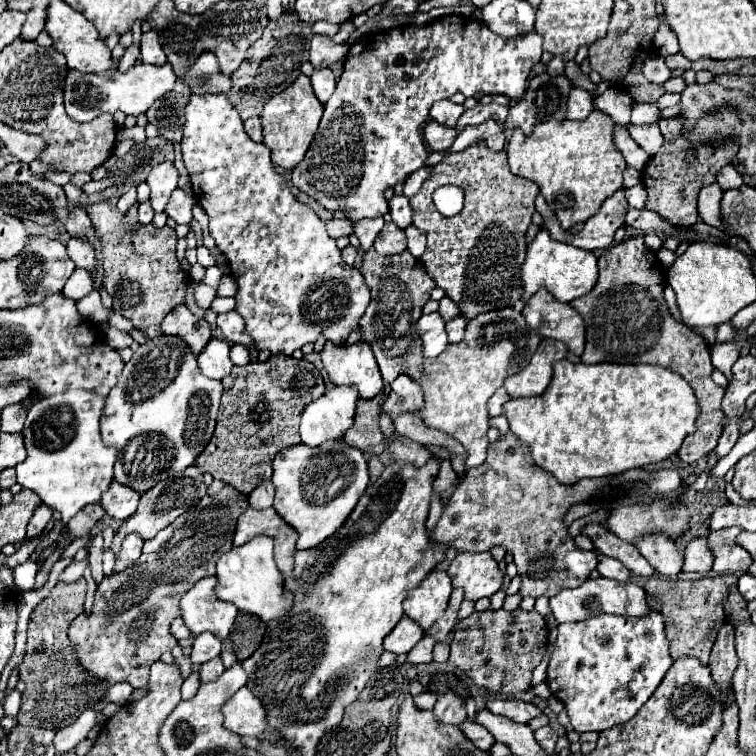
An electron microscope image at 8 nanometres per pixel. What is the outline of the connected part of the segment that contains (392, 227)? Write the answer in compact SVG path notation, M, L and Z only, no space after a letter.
M388 222L382 232L376 236L376 242L374 242L374 250L380 252L380 254L398 254L398 252L404 252L406 250L406 236L404 236L404 230L400 230L396 224Z

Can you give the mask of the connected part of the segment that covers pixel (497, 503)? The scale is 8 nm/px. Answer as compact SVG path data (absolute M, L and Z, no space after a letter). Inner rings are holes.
M508 432L488 446L488 458L482 466L466 472L454 496L444 506L444 514L432 530L432 538L440 544L458 548L460 552L482 552L492 546L504 546L522 576L520 594L552 598L564 588L584 584L598 564L594 550L578 550L568 536L568 530L562 524L566 510L578 502L604 500L612 494L616 498L626 486L628 482L618 476L578 480L570 486L560 484L550 472L538 468L530 448Z

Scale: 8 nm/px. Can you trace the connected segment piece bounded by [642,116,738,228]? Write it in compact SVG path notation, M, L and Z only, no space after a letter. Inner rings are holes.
M680 116L662 118L658 122L658 126L664 136L664 144L658 150L658 154L654 154L648 160L646 168L642 170L644 188L648 192L648 200L646 200L644 208L660 214L672 226L688 228L688 226L696 224L696 220L698 220L696 200L698 200L700 188L714 183L718 168L724 168L726 164L730 164L736 158L738 144L734 138L732 140L726 138L726 140L692 142L686 138L686 128L684 128ZM692 150L694 150L694 158L690 162L686 162L686 156Z

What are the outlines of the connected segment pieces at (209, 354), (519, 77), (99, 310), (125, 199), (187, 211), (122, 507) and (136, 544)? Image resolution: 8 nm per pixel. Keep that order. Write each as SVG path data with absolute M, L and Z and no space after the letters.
M212 338L210 344L204 348L202 356L198 356L198 366L208 378L222 380L224 376L228 376L234 368L230 360L230 344L220 338Z
M450 14L450 16L444 16L444 18L438 18L430 24L426 24L424 28L418 28L414 24L406 24L406 26L400 26L400 28L392 28L392 30L382 30L382 32L372 32L372 34L366 34L362 36L356 44L350 46L350 52L344 60L344 72L340 76L340 82L336 86L336 92L330 96L326 108L324 108L324 116L322 116L322 122L318 126L318 132L304 156L304 160L292 170L292 182L296 188L300 188L304 194L308 194L310 198L314 198L320 206L324 206L326 210L334 212L334 210L340 210L344 212L344 216L352 222L358 222L358 220L364 220L364 218L380 218L388 212L388 202L384 198L384 190L394 186L398 180L406 180L412 172L416 172L418 168L424 166L424 160L428 158L428 150L426 150L426 144L424 144L424 138L422 138L422 126L428 118L428 112L430 112L430 106L436 102L436 100L444 100L444 98L450 98L452 94L456 92L462 92L466 98L468 96L478 96L478 94L502 94L502 96L508 96L508 98L522 98L522 94L526 92L526 80L528 80L528 74L532 70L534 64L540 62L540 56L542 56L542 36L532 30L528 32L526 36L516 36L516 38L502 38L498 34L494 34L490 28L486 28L484 22L478 22L470 16L460 16L460 14Z
M92 290L90 294L86 294L84 298L80 298L78 302L78 310L86 320L94 320L94 324L102 322L104 318L108 318L112 314L112 310L106 310L100 302L100 292Z
M130 188L130 190L128 190L128 192L118 200L116 206L118 206L120 212L128 212L134 204L136 204L136 188Z
M176 188L166 206L166 216L174 218L178 224L190 224L194 204L196 204L196 200L188 192L184 192L182 188Z
M112 482L110 490L106 490L102 494L100 504L106 508L108 516L112 516L116 520L126 520L136 512L138 500L140 500L140 494L136 490L124 486L120 482Z
M128 534L122 542L120 554L116 554L116 572L120 572L122 568L126 568L126 564L132 564L134 560L138 560L140 550L144 546L144 540L138 534Z

